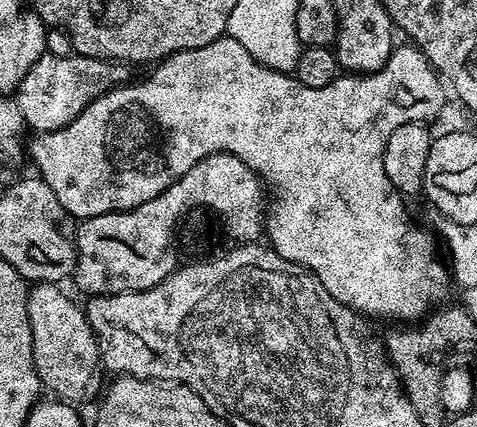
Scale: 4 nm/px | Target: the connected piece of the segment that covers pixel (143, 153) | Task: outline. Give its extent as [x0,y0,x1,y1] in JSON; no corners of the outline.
[29,37,453,321]

